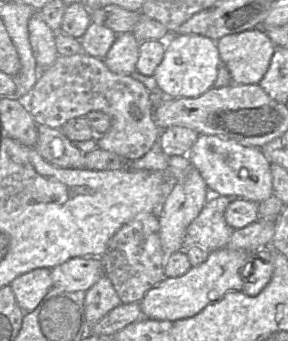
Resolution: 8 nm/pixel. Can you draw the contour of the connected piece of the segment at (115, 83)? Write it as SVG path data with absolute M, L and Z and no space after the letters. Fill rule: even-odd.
M84 52L73 56L58 55L53 65L41 70L38 80L31 91L19 100L24 100L29 112L37 125L46 125L51 128L61 128L68 120L83 117L91 111L102 111L111 119L111 126L107 132L97 136L97 148L116 153L128 161L136 160L145 155L158 143L160 130L153 120L153 106L150 92L131 75L119 75L111 72L103 59L87 55Z

